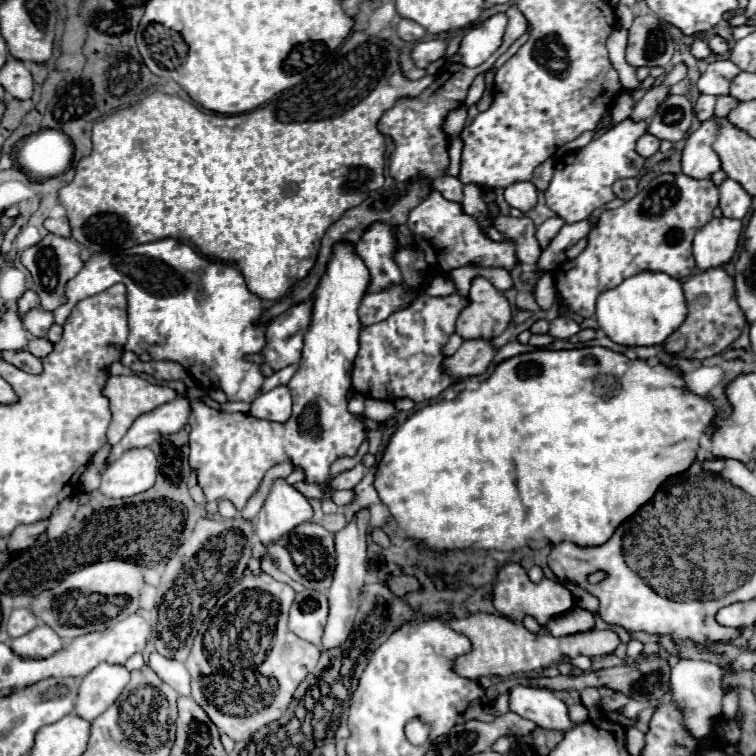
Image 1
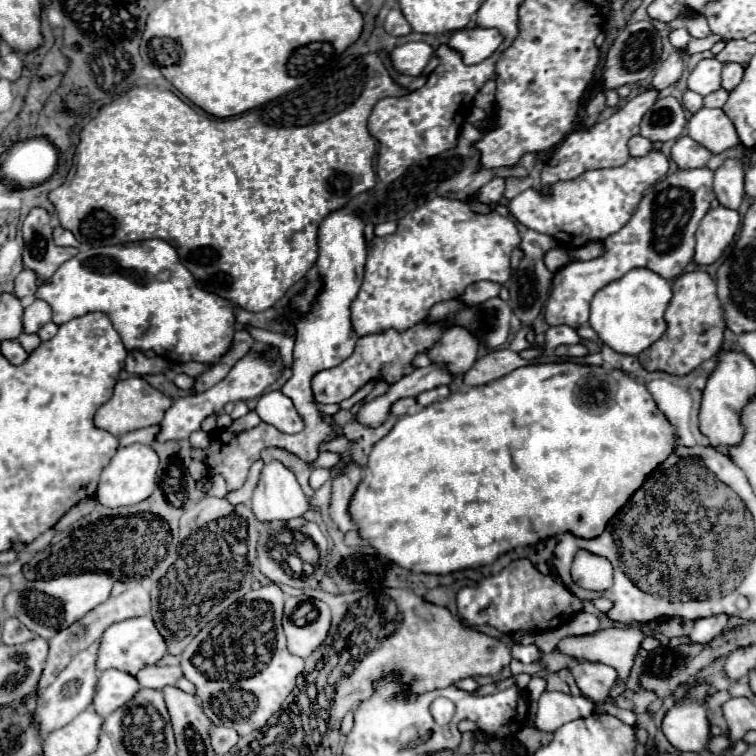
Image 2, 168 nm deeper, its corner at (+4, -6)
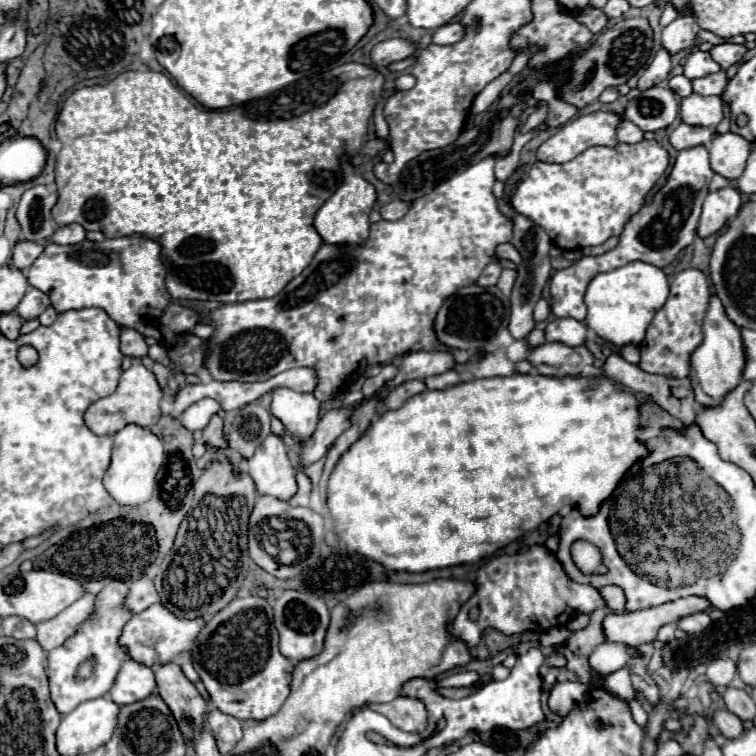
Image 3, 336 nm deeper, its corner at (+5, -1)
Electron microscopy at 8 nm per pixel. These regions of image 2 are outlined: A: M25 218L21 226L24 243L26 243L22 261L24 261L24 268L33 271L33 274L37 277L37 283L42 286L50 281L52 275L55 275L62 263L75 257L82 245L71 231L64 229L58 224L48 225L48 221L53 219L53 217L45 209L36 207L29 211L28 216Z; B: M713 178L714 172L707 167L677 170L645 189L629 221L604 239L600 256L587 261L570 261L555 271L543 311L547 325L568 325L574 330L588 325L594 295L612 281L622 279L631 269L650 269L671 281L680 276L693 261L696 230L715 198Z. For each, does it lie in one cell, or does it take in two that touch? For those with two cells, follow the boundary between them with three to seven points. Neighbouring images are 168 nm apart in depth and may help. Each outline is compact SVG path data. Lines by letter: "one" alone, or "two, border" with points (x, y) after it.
A: two, border (54, 225), (52, 228), (52, 240), (56, 244), (78, 248)
B: one

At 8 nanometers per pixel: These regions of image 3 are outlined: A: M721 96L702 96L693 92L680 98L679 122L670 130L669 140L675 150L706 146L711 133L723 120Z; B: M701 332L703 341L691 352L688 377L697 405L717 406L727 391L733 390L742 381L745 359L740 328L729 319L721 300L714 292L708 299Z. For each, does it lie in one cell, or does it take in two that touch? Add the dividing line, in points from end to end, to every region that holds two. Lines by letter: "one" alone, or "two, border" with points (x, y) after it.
A: two, border (679, 121), (705, 125), (712, 129)
B: one

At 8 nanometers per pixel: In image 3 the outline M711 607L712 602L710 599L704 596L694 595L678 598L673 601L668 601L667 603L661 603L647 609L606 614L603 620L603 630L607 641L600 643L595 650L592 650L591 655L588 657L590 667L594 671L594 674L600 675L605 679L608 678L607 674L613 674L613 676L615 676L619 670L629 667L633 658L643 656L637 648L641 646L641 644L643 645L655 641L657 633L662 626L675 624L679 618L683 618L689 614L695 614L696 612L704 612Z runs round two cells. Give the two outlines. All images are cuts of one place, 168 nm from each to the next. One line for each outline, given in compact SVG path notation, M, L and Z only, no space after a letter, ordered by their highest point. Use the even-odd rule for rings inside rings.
M687 596L668 601L667 603L661 603L657 606L651 606L651 608L647 609L606 614L603 620L603 630L607 641L622 642L627 643L628 646L639 647L641 644L655 641L657 633L662 626L675 624L679 618L683 618L689 614L695 614L696 612L704 612L711 607L712 602L704 596Z
M602 642L595 650L592 650L588 661L594 674L607 679L607 674L615 676L619 670L629 667L633 658L643 656L637 648L622 642Z

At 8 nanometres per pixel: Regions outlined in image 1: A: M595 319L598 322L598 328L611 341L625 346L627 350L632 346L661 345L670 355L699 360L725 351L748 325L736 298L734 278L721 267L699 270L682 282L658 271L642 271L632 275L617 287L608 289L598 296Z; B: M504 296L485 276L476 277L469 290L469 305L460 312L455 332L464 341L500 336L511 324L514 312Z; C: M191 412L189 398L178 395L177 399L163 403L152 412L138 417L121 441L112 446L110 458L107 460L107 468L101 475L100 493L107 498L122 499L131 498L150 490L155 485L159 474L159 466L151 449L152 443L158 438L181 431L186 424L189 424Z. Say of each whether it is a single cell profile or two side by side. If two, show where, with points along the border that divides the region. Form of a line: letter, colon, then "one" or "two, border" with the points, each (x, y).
A: two, border (681, 282), (686, 314), (681, 323), (661, 344)
B: one
C: two, border (150, 446), (130, 448), (107, 464)

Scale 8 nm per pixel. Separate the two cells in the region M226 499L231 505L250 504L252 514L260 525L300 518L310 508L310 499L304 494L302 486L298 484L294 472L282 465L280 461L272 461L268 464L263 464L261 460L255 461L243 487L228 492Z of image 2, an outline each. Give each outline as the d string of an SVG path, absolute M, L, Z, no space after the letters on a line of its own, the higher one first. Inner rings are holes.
M261 460L255 461L249 470L243 487L239 490L227 493L226 499L231 505L250 504L254 491L260 481L260 476L262 476L263 467L264 464Z
M272 461L262 468L250 506L260 525L287 522L309 511L310 499L298 484L294 472L280 461Z

